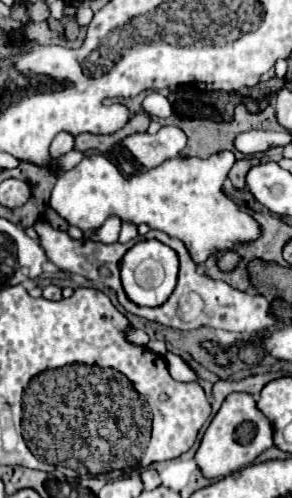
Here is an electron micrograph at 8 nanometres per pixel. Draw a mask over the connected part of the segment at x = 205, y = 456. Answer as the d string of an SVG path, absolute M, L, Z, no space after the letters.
M231 394L225 398L219 412L213 416L201 446L195 454L195 462L207 478L223 478L235 470L251 464L263 450L273 446L273 426L269 418L255 406L249 394Z

